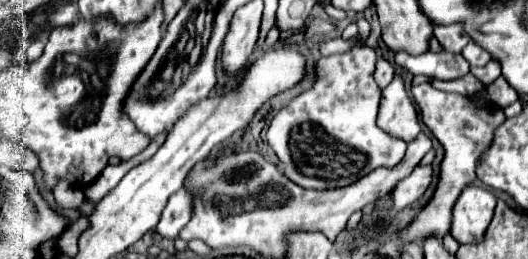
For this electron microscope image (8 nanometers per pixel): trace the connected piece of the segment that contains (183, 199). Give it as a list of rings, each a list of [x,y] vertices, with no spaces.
[[[179,189],[167,203],[167,207],[161,213],[161,219],[157,223],[159,235],[167,239],[175,239],[183,225],[193,215],[193,193],[187,193],[187,189]]]

